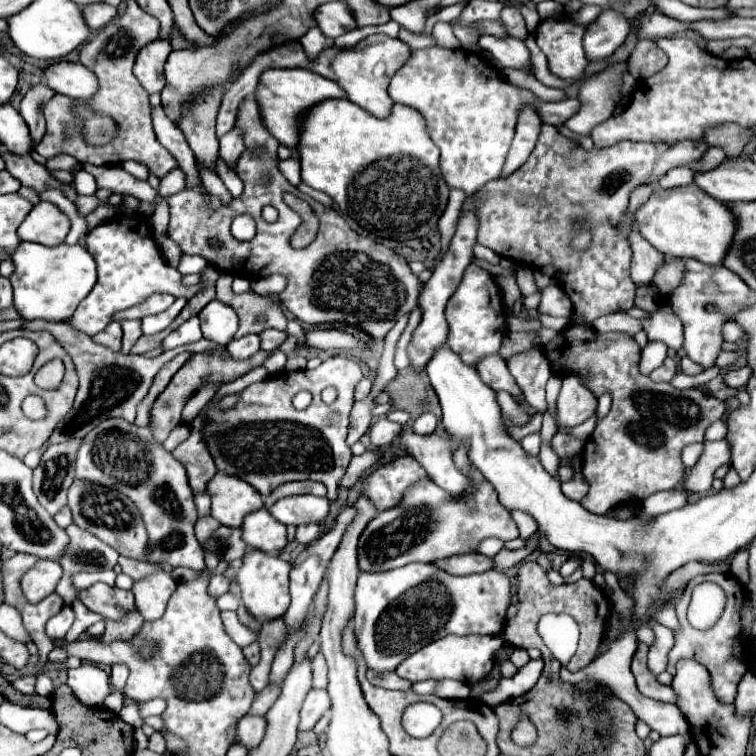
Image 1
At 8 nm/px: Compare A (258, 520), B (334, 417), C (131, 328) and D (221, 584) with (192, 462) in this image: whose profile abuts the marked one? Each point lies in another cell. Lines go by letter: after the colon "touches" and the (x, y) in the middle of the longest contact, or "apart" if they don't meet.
A: apart
B: touches (208, 450)
C: apart
D: apart

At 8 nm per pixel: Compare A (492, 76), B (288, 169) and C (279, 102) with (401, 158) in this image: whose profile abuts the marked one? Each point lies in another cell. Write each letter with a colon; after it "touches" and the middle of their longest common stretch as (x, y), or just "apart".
A: touches (428, 136)
B: touches (299, 167)
C: touches (306, 114)

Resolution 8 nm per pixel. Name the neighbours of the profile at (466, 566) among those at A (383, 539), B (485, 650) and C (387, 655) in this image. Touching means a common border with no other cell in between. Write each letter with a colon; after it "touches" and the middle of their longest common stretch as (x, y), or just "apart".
A: touches (456, 555)
B: apart
C: touches (460, 575)

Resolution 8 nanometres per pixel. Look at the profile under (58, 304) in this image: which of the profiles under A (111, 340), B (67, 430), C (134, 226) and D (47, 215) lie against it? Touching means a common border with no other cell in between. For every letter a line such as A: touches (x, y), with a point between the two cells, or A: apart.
A: apart
B: touches (47, 320)
C: touches (94, 283)
D: touches (43, 244)

